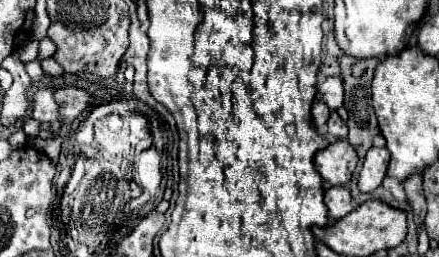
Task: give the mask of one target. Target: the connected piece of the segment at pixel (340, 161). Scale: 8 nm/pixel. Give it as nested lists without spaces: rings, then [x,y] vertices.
[[[346,139],[330,143],[326,149],[320,149],[314,157],[314,165],[328,185],[344,185],[350,181],[352,171],[356,169],[358,155]]]

